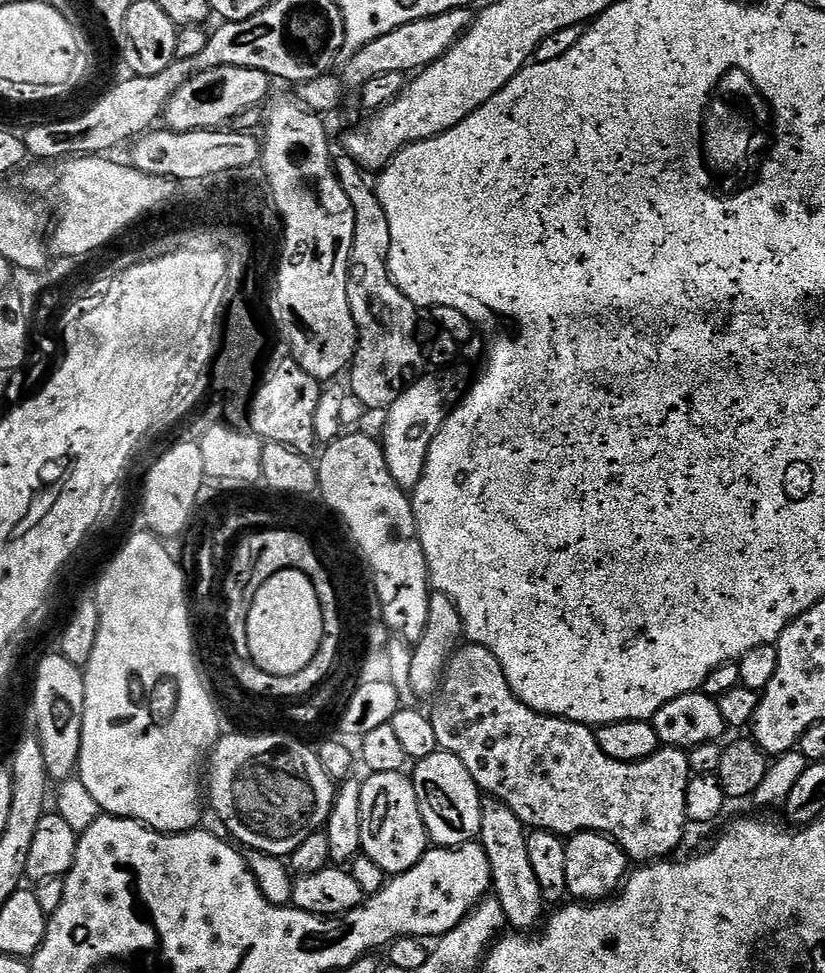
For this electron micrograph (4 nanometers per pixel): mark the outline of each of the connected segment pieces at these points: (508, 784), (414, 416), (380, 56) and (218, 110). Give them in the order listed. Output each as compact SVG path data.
M471 642L461 643L451 656L434 702L433 708L430 709L431 726L434 727L434 734L437 735L439 749L454 754L454 758L458 758L458 762L462 762L462 766L466 766L466 770L470 770L470 778L474 778L481 793L506 802L506 806L510 806L510 810L514 810L514 814L518 814L518 818L529 829L541 828L547 832L555 832L561 838L574 836L578 832L602 832L605 836L615 840L616 845L626 853L629 861L632 862L655 862L671 857L672 851L683 842L684 824L689 823L686 814L686 786L693 775L692 768L688 765L688 752L685 749L662 746L645 760L618 762L614 758L602 754L596 741L596 733L589 725L570 722L561 716L547 716L523 704L514 694L514 690L510 690L510 682L506 682L506 674L502 674L502 666L498 662L498 658L494 658L494 654L490 654L490 650L486 650L486 646L478 646Z
M456 370L432 374L436 376L421 375L413 384L409 384L404 393L392 403L392 407L387 409L388 425L384 428L384 436L382 435L382 447L390 474L395 478L396 485L402 489L415 489L424 473L430 442L448 417L450 405L453 403L452 395L465 391L466 380L464 384L463 374L452 371Z
M455 8L446 14L434 14L430 18L406 22L406 26L398 26L398 30L382 34L382 38L374 38L374 42L358 50L358 54L354 54L354 58L347 61L348 76L356 80L357 85L361 85L378 74L415 74L445 56L472 25L473 19L473 13L468 8Z
M218 66L214 70L206 70L190 82L186 82L170 98L167 108L164 109L163 123L171 131L189 132L203 128L223 129L235 121L244 112L257 109L260 103L268 96L268 91L274 85L273 77L266 75L262 70L250 70L246 66Z

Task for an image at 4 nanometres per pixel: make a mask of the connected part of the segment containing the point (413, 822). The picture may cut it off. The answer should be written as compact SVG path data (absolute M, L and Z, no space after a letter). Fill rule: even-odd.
M404 772L394 774L371 773L362 783L362 852L369 856L386 874L408 872L424 857L430 847L428 831L422 818L422 810L418 806L418 794L414 790L411 779Z

